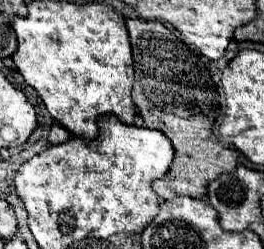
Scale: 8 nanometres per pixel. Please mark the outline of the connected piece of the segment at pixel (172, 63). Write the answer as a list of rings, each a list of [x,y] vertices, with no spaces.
[[[126,19],[130,33],[136,81],[132,99],[144,119],[144,127],[162,131],[174,145],[174,161],[164,179],[152,183],[152,189],[162,197],[188,195],[202,199],[206,187],[220,173],[235,173],[238,151],[224,147],[214,135],[214,121],[218,117],[218,93],[216,85],[202,63],[202,59],[190,51],[190,47],[178,39],[160,21]]]

